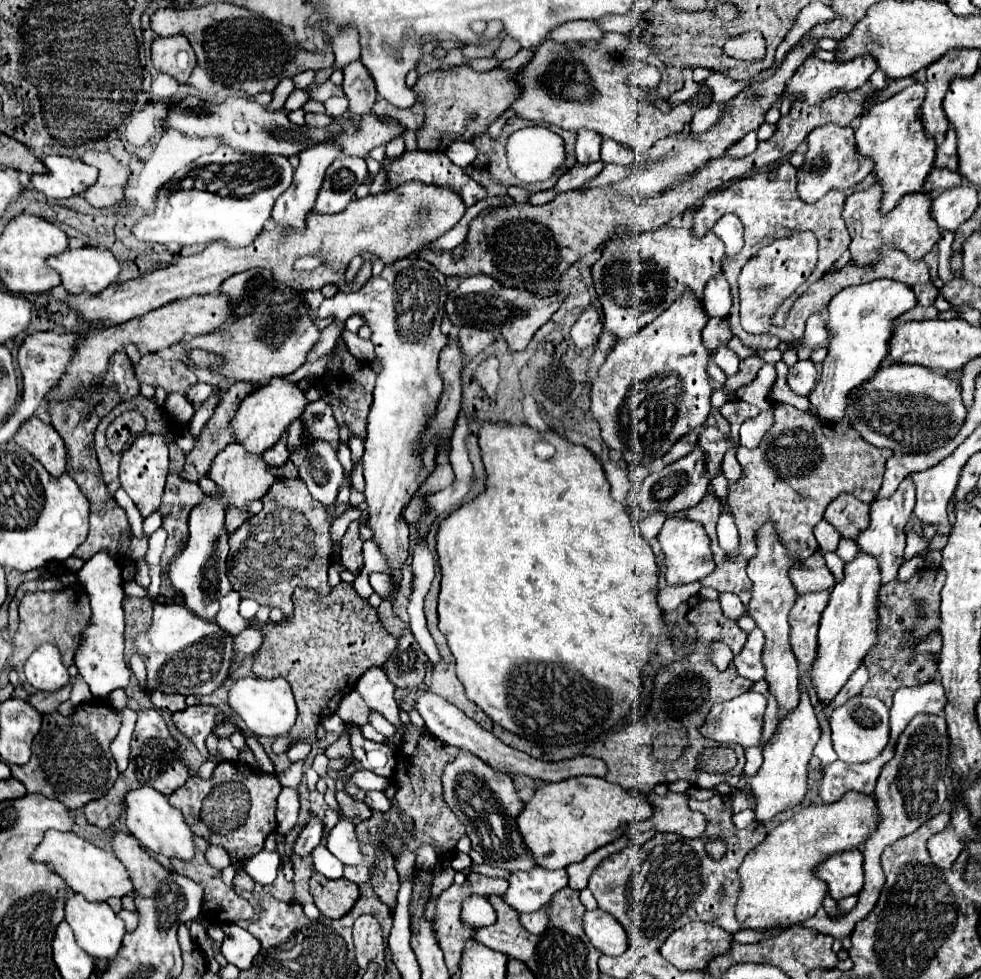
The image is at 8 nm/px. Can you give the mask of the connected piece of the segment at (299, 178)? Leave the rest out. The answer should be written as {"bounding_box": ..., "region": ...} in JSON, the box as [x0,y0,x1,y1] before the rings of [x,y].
{"bounding_box":[273,144,343,230],"region":[[[319,144],[319,146],[313,146],[311,150],[305,150],[305,152],[299,154],[299,166],[295,170],[293,184],[283,192],[283,196],[277,200],[277,204],[273,208],[273,222],[277,226],[289,228],[289,230],[305,228],[307,214],[309,214],[309,210],[313,210],[317,192],[319,192],[319,188],[323,184],[323,178],[325,178],[325,170],[335,160],[335,156],[341,156],[341,154],[343,152],[337,146],[331,146],[331,144]]]}

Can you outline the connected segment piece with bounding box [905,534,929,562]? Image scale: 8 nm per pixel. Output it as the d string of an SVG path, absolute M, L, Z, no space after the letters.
M907 534L907 546L905 546L905 562L911 560L915 554L919 554L921 550L927 550L929 544L925 544L925 540L917 534Z

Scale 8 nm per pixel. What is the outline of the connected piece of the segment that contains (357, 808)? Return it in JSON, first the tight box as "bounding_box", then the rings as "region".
{"bounding_box":[337,792,371,822],"region":[[[337,792],[337,802],[339,802],[339,810],[343,816],[347,816],[351,822],[363,822],[371,818],[371,810],[367,808],[365,802],[355,802],[349,794],[345,792]]]}

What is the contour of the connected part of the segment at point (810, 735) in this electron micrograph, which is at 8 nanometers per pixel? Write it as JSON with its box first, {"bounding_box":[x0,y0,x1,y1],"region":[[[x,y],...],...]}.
{"bounding_box":[739,692,821,822],"region":[[[803,692],[799,706],[779,722],[775,734],[763,748],[763,766],[759,768],[759,772],[751,778],[741,776],[741,780],[739,780],[739,788],[743,788],[745,784],[751,784],[751,788],[753,788],[753,796],[757,800],[755,818],[759,822],[769,822],[777,814],[781,814],[789,808],[795,808],[803,802],[805,792],[807,792],[809,760],[813,758],[813,748],[819,740],[819,734],[821,734],[821,730],[819,730],[817,718],[815,718],[813,704],[809,700],[809,694]]]}

